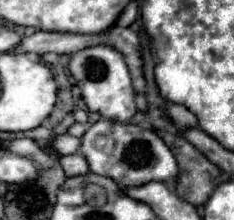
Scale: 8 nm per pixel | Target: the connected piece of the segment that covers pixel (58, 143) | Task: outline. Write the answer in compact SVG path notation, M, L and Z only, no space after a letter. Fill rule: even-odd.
M58 134L52 138L52 146L60 154L74 154L80 148L80 138L74 138L70 134Z

